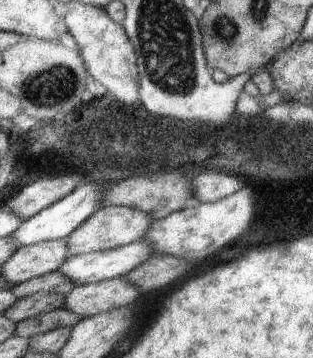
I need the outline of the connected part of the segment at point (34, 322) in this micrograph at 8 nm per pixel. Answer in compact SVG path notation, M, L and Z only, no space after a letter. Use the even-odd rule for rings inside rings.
M64 307L29 318L18 323L17 334L27 339L60 327L73 327L80 319Z

